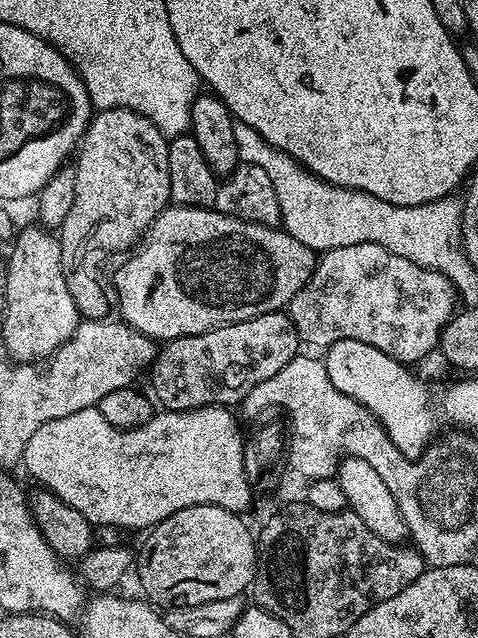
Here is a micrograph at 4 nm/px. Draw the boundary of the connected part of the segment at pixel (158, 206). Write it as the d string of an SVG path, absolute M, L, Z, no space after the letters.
M104 108L93 113L77 149L74 169L76 199L60 229L62 269L66 272L68 294L72 294L72 302L76 302L79 317L104 320L111 315L112 300L111 297L110 300L106 297L106 288L98 277L98 263L117 248L133 249L149 232L156 217L171 203L168 186L168 138L151 120L138 112L127 108Z

